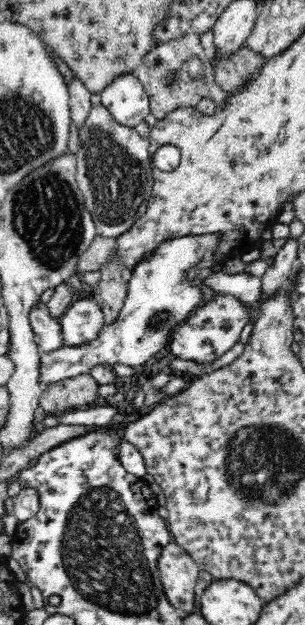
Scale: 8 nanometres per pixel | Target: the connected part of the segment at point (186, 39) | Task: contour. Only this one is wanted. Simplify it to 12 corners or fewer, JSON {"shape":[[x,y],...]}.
{"shape":[[200,35],[158,42],[134,73],[162,120],[172,110],[217,106]]}

